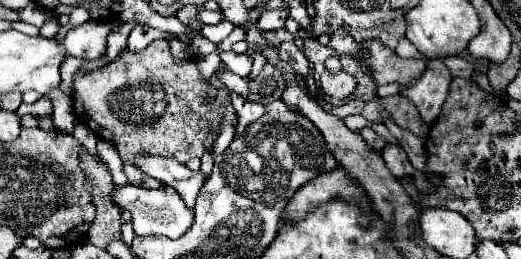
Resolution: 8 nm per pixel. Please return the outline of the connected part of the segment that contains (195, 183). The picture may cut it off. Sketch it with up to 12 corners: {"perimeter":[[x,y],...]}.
{"perimeter":[[145,157],[137,163],[149,177],[173,187],[193,209],[205,183],[175,159]]}

